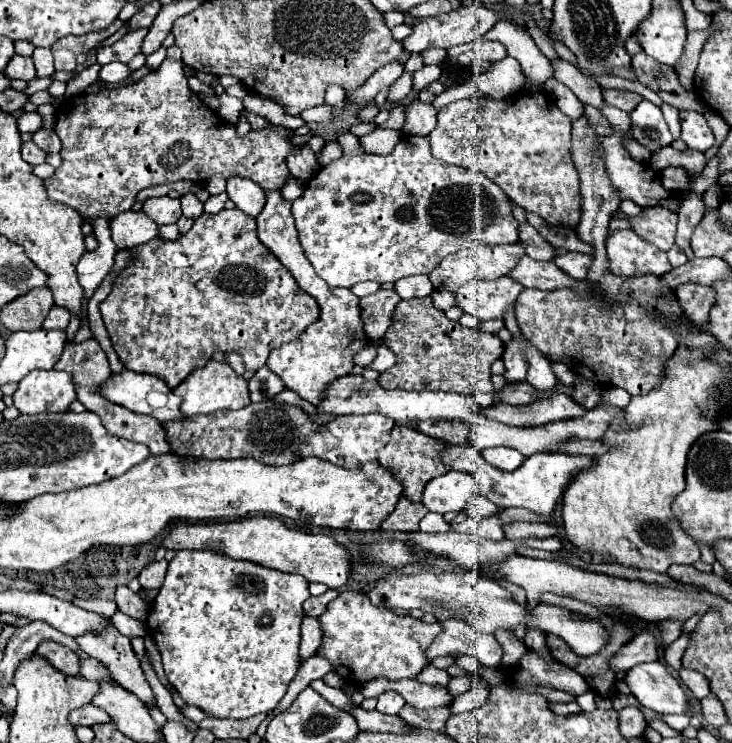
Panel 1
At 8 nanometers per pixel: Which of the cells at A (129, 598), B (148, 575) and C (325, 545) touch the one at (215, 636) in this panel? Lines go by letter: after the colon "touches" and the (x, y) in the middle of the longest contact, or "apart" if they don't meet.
A: touches (148, 611)
B: touches (164, 576)
C: touches (246, 560)

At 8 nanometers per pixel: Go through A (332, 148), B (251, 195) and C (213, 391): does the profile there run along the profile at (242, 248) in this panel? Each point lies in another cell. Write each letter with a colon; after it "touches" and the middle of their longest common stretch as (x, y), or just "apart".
A: apart
B: touches (244, 213)
C: touches (191, 373)

